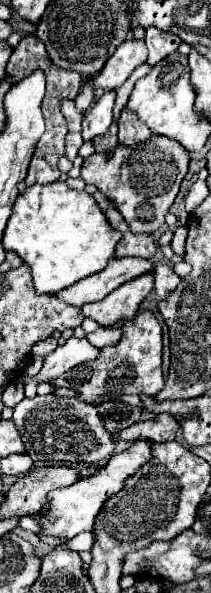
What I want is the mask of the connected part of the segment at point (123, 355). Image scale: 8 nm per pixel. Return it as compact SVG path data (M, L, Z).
M140 311L134 319L124 323L122 339L116 345L102 347L94 363L82 363L66 372L66 375L50 381L56 387L70 387L84 395L86 403L92 403L98 395L156 395L164 387L162 375L162 325L152 311Z

